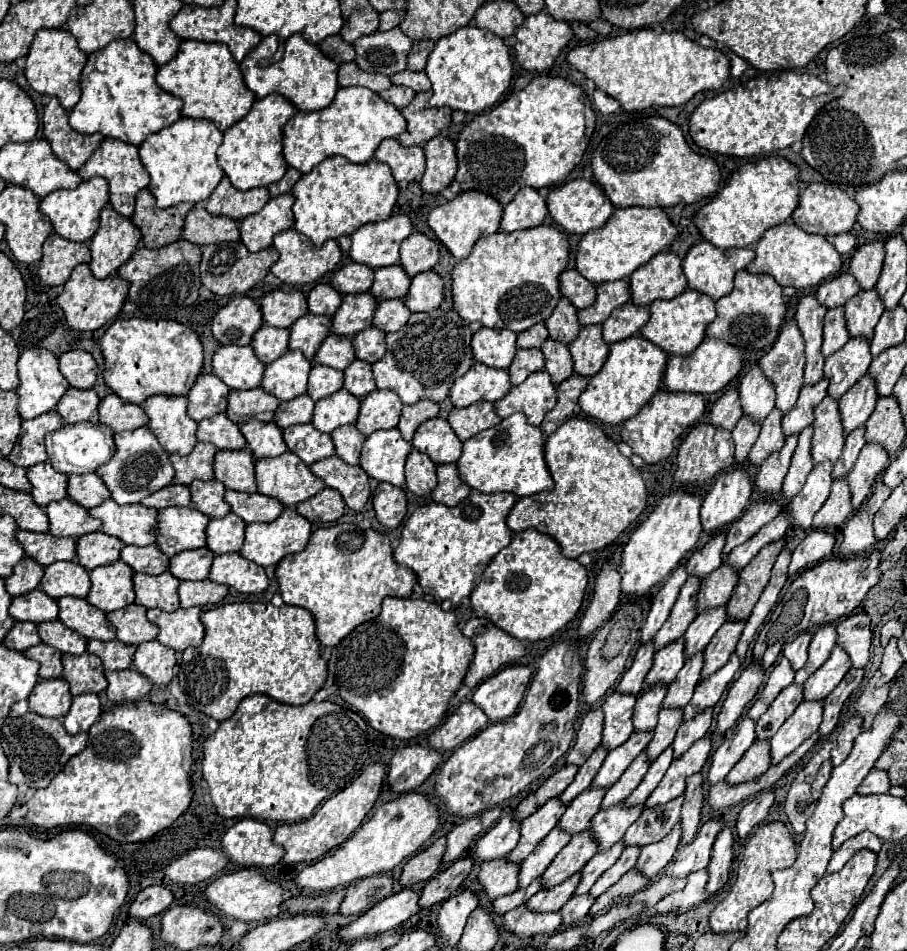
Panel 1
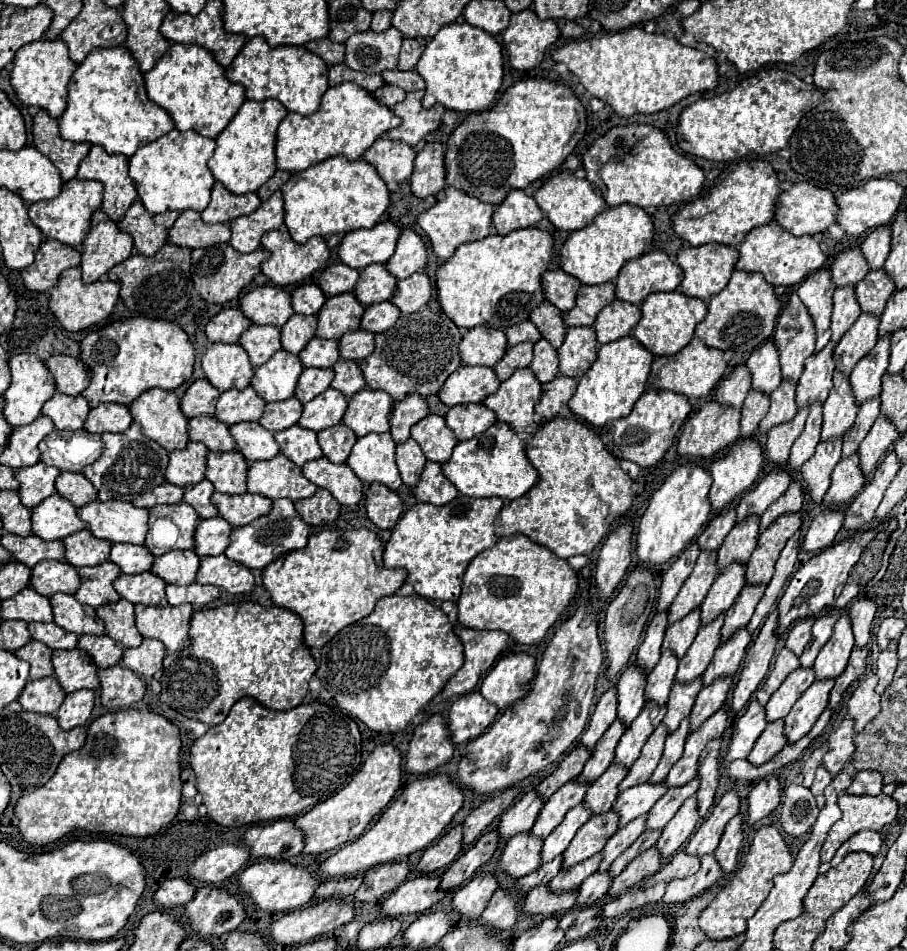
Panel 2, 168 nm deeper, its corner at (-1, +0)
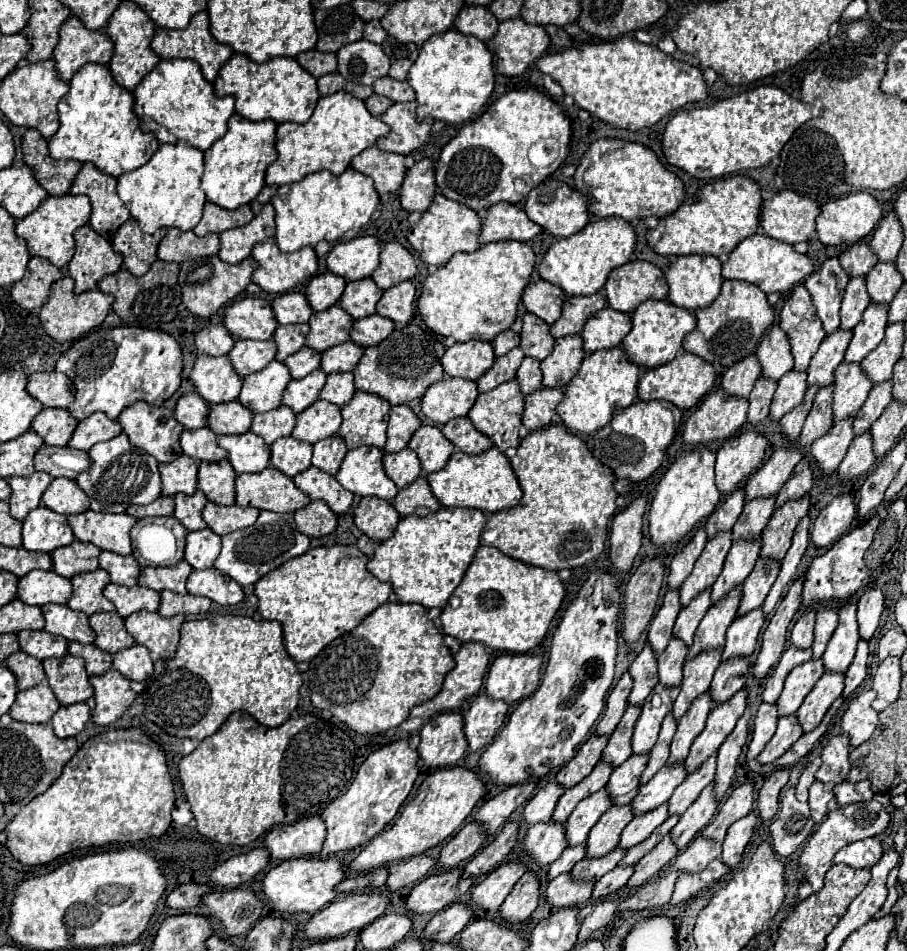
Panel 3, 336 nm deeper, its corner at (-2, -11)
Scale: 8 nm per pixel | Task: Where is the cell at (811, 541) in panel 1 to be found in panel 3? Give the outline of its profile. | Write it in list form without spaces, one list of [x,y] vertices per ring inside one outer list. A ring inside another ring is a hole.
[[[842,494],[836,496],[822,512],[818,514],[814,526],[812,526],[812,542],[818,548],[832,546],[842,534],[850,530],[850,524],[856,514],[854,496]]]

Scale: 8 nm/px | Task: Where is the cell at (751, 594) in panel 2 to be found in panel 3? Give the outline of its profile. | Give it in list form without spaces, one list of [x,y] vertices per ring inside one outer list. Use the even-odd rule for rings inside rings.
[[[758,558],[754,570],[750,572],[748,580],[742,584],[744,592],[742,592],[742,600],[740,600],[740,608],[738,608],[738,616],[760,608],[764,604],[764,598],[768,596],[776,576],[778,576],[780,564],[778,560],[768,560],[768,558]]]

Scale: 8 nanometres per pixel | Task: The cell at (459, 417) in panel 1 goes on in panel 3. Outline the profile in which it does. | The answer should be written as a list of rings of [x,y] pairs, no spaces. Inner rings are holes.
[[[454,418],[450,420],[444,428],[442,434],[462,452],[466,454],[482,454],[488,448],[492,448],[492,440],[488,436],[484,436],[482,432],[478,432],[470,418]]]

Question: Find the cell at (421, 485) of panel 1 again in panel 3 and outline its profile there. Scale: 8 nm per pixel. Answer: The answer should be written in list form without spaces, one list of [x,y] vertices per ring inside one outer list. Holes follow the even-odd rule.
[[[404,448],[400,452],[384,452],[382,464],[386,464],[386,476],[390,476],[398,488],[410,486],[422,472],[420,460],[410,448]]]

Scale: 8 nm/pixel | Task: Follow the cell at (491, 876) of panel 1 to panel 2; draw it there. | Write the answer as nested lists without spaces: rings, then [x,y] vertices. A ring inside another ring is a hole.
[[[521,833],[509,839],[501,853],[499,867],[513,879],[533,873],[541,861],[541,845],[543,841],[537,841],[537,837],[529,837],[529,833]]]

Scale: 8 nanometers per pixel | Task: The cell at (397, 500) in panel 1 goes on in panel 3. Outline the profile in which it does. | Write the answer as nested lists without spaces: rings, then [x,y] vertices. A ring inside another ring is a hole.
[[[362,498],[354,508],[354,524],[372,540],[386,540],[398,524],[398,512],[394,512],[388,500]]]

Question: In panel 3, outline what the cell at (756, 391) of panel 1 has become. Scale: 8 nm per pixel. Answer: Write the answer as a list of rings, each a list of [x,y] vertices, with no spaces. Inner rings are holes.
[[[774,322],[762,336],[760,346],[756,348],[756,356],[762,364],[762,374],[772,380],[780,380],[790,368],[794,368],[794,358],[790,352],[790,342],[786,332]]]

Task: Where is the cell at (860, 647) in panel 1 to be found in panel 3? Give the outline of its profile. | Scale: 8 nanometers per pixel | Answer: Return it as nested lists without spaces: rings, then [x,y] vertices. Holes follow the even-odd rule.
[[[872,586],[866,588],[864,594],[858,598],[858,624],[860,624],[860,636],[864,640],[870,640],[874,630],[880,624],[880,614],[884,610],[884,594],[880,588]]]

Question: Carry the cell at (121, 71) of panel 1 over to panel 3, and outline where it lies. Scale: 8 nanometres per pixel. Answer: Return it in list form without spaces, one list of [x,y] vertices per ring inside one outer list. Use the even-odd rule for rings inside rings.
[[[82,66],[68,82],[68,88],[68,94],[58,102],[60,128],[48,140],[52,158],[90,162],[100,172],[114,178],[150,160],[150,156],[158,148],[158,140],[138,128],[138,118],[132,110],[132,94],[116,84],[116,80],[108,72],[108,66]]]

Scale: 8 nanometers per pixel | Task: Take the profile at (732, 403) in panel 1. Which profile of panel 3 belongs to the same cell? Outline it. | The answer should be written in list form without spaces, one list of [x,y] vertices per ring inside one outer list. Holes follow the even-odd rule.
[[[746,356],[744,360],[730,366],[722,376],[722,388],[732,396],[748,396],[754,382],[762,374],[760,360],[756,356]]]

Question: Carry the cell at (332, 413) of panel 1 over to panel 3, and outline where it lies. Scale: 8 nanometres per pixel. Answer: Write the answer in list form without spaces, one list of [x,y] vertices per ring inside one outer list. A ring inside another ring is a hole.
[[[316,400],[312,406],[308,406],[304,412],[296,416],[296,426],[292,430],[292,436],[296,440],[302,438],[328,438],[336,434],[340,428],[340,408]]]

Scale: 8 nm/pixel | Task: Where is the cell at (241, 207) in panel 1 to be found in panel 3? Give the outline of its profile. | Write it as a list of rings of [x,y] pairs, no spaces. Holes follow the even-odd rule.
[[[206,202],[204,216],[198,222],[198,226],[194,228],[194,234],[196,236],[206,236],[210,232],[220,234],[224,230],[230,230],[230,228],[236,228],[236,226],[244,226],[252,218],[254,218],[254,214],[252,214],[250,206],[240,206],[236,210],[226,210],[226,208],[220,208],[220,206],[214,206],[214,204]]]

